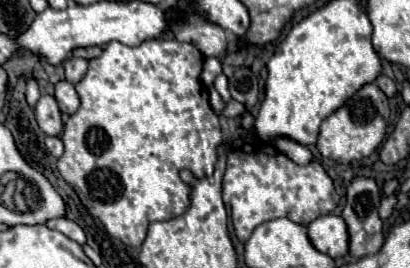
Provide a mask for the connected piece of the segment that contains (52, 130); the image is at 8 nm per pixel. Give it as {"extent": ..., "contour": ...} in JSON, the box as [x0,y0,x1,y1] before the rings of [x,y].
{"extent":[35,96,63,136],"contour":[[[41,96],[41,100],[35,106],[35,120],[47,136],[59,136],[61,134],[63,120],[61,120],[57,100],[53,96]]]}

